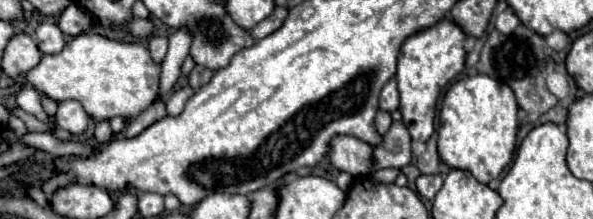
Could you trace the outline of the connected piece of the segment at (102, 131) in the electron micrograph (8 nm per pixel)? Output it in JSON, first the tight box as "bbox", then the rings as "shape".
{"bbox":[95,120,113,144],"shape":[[[109,120],[99,122],[99,124],[95,126],[95,140],[97,140],[99,144],[105,144],[105,142],[109,142],[111,138],[113,138],[113,130],[111,130],[111,126],[109,126]]]}

